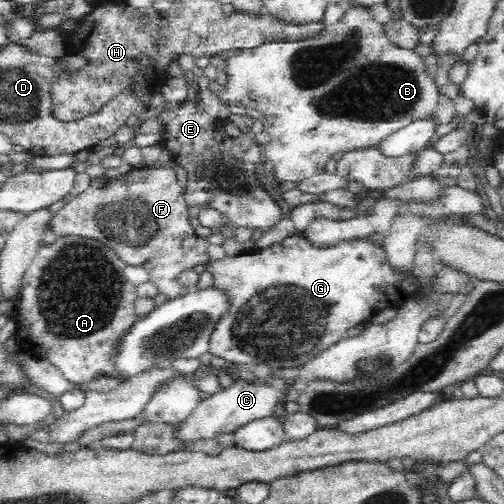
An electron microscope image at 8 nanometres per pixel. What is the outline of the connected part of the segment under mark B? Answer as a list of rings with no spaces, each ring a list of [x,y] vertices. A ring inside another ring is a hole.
[[[346,5],[345,18],[332,24],[326,25],[326,28],[320,32],[320,36],[314,36],[314,38],[308,38],[308,40],[298,40],[294,42],[270,42],[268,44],[262,44],[258,48],[242,49],[240,54],[229,56],[225,63],[224,71],[227,73],[228,82],[226,86],[221,88],[218,92],[218,98],[228,106],[241,106],[248,108],[248,110],[258,110],[263,116],[263,130],[270,135],[269,144],[261,148],[262,159],[261,161],[272,162],[272,168],[276,172],[276,178],[280,182],[302,182],[306,178],[312,178],[315,174],[324,173],[324,166],[326,162],[331,159],[332,154],[336,152],[346,152],[370,148],[380,147],[388,138],[393,135],[394,132],[408,126],[415,120],[422,120],[430,117],[430,115],[436,110],[438,104],[438,98],[440,98],[441,91],[438,89],[434,77],[428,75],[426,70],[426,64],[424,64],[424,57],[414,52],[414,49],[407,49],[394,44],[385,33],[385,28],[382,24],[374,21],[372,15],[370,15],[369,8],[362,6],[347,6]]]

